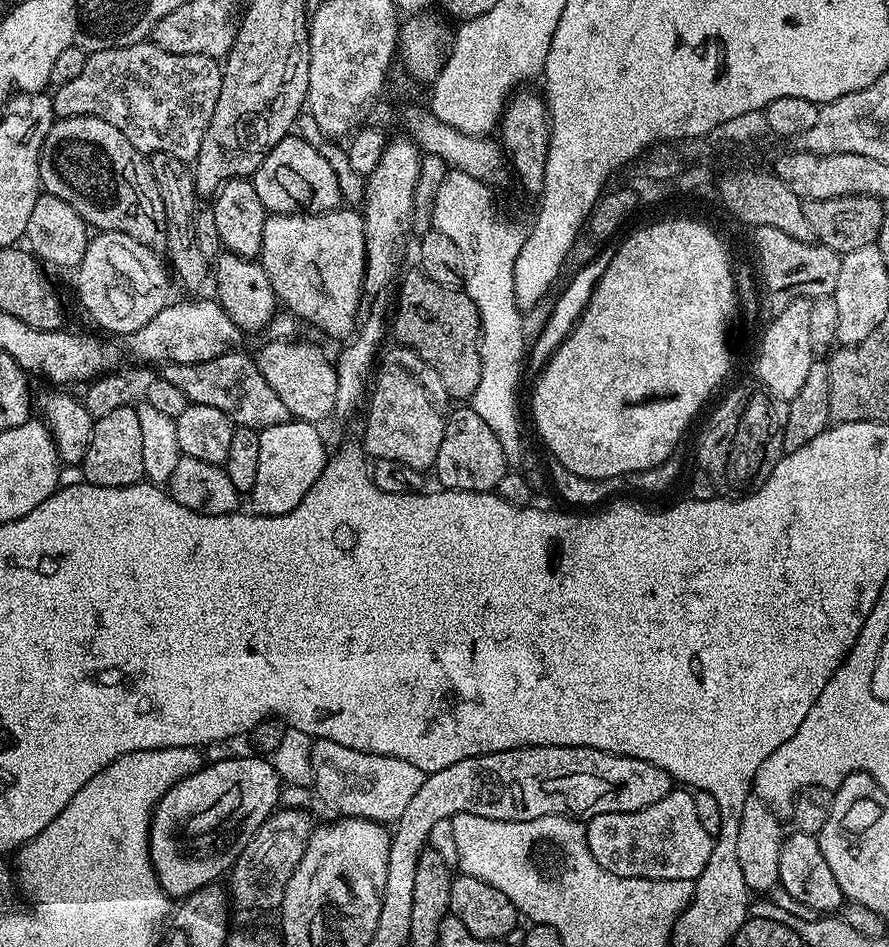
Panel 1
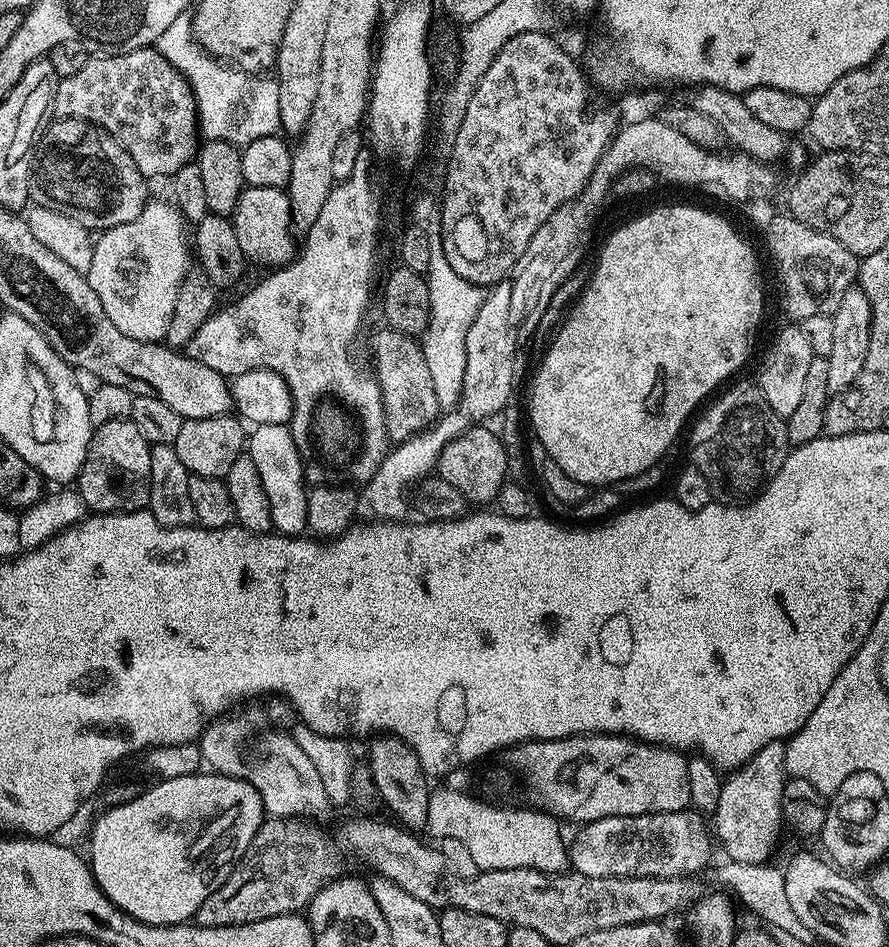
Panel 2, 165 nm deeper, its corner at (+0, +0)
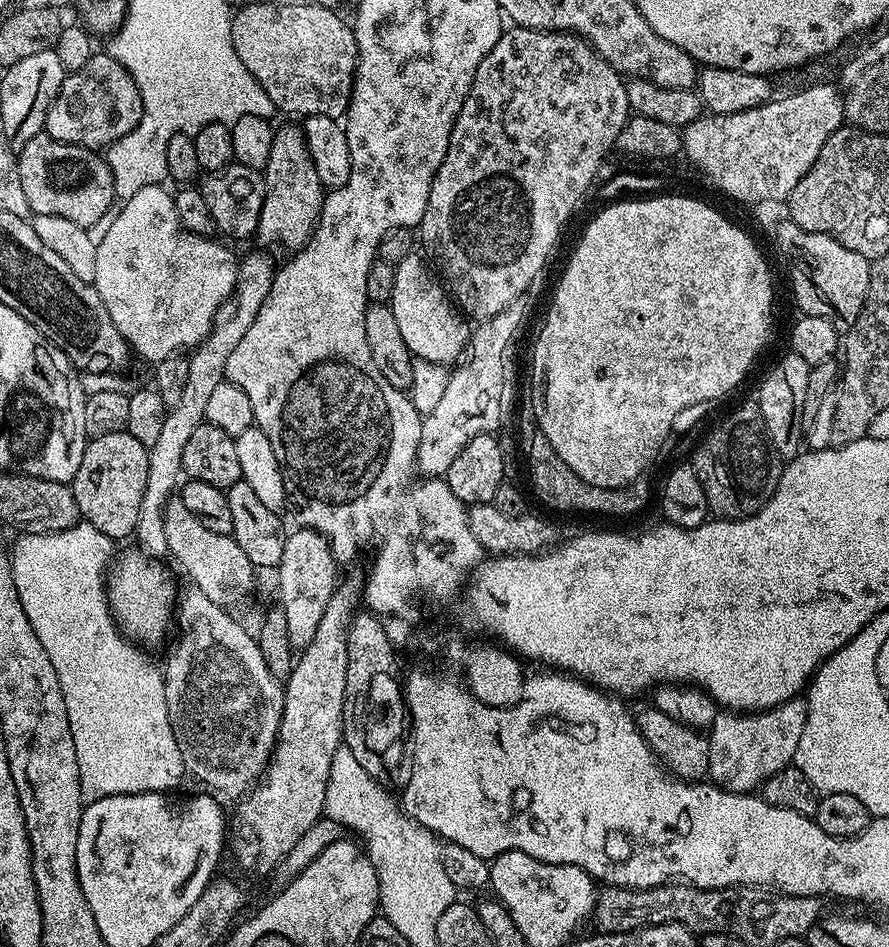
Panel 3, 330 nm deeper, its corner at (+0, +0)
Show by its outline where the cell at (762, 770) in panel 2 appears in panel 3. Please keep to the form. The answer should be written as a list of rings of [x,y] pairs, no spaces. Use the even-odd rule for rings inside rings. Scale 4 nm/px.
[[[800,698],[787,700],[776,708],[765,708],[763,712],[717,711],[707,733],[710,746],[708,776],[711,783],[720,785],[728,792],[755,793],[768,777],[795,761],[798,738],[802,738],[807,713],[808,705]]]

